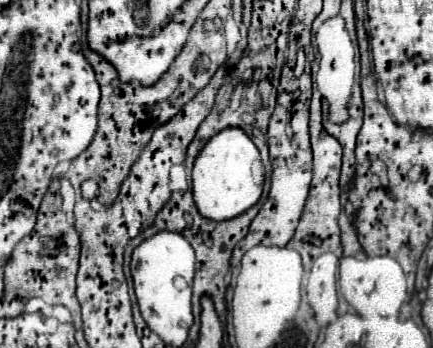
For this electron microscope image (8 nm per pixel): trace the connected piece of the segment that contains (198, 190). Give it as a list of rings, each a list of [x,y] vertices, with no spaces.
[[[239,127],[219,131],[201,149],[192,169],[192,195],[199,213],[211,221],[227,221],[245,213],[263,193],[263,173],[255,143]]]

